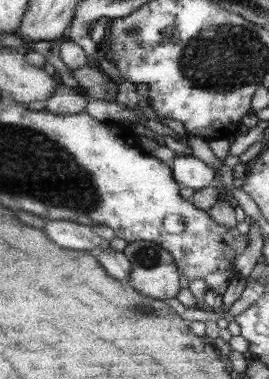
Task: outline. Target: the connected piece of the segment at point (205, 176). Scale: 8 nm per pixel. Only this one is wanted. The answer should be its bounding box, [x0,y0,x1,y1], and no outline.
[170,154,215,191]

